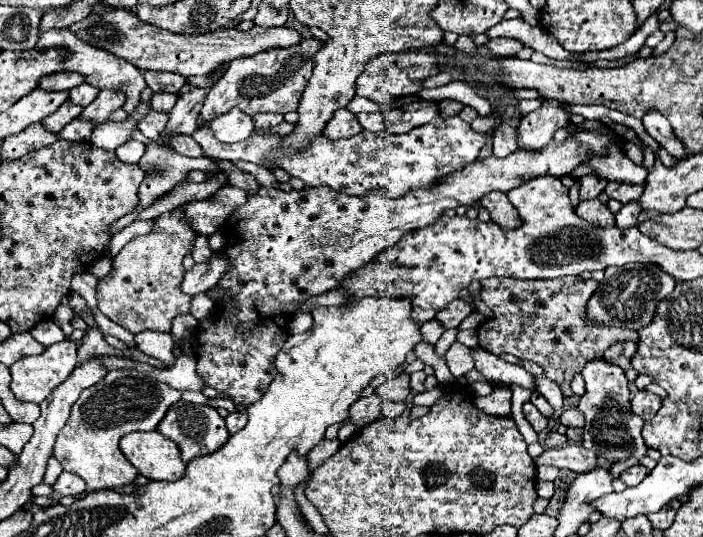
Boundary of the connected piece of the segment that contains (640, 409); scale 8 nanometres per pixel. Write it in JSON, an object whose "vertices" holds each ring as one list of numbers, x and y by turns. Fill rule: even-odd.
{"vertices":[[640,390,630,404,632,404,632,412,636,412,642,420,652,420,660,408,660,402,662,402,660,396]]}

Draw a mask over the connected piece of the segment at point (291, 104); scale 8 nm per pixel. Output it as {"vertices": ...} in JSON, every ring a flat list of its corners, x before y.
{"vertices":[[306,38,296,48,274,48,256,54,252,58,234,60,220,76,220,80,210,88,206,102,202,106,204,120,208,122,214,116,220,116,234,106,238,106,248,116,254,116,258,112,278,112,278,114,294,112,308,84,308,78,312,76,312,68,314,68,312,56,318,50,320,50,320,42]]}

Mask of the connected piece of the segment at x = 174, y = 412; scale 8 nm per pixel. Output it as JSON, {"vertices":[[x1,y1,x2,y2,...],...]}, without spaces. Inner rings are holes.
{"vertices":[[178,400,176,404,172,404,172,408,168,408,164,420,158,424,156,430,178,444,184,464,188,464,196,456,206,456,206,454,220,450,226,444,226,440,230,438,224,418,216,412,216,408,206,406,206,404,190,404,184,400]]}

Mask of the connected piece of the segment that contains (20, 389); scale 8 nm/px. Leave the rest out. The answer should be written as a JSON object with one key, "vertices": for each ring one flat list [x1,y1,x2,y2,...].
{"vertices":[[72,340,52,344,42,354,24,356,10,366,10,374,12,374,10,390,14,398,20,402,40,404,56,386,60,386,72,374,74,368,76,368,76,344]]}

